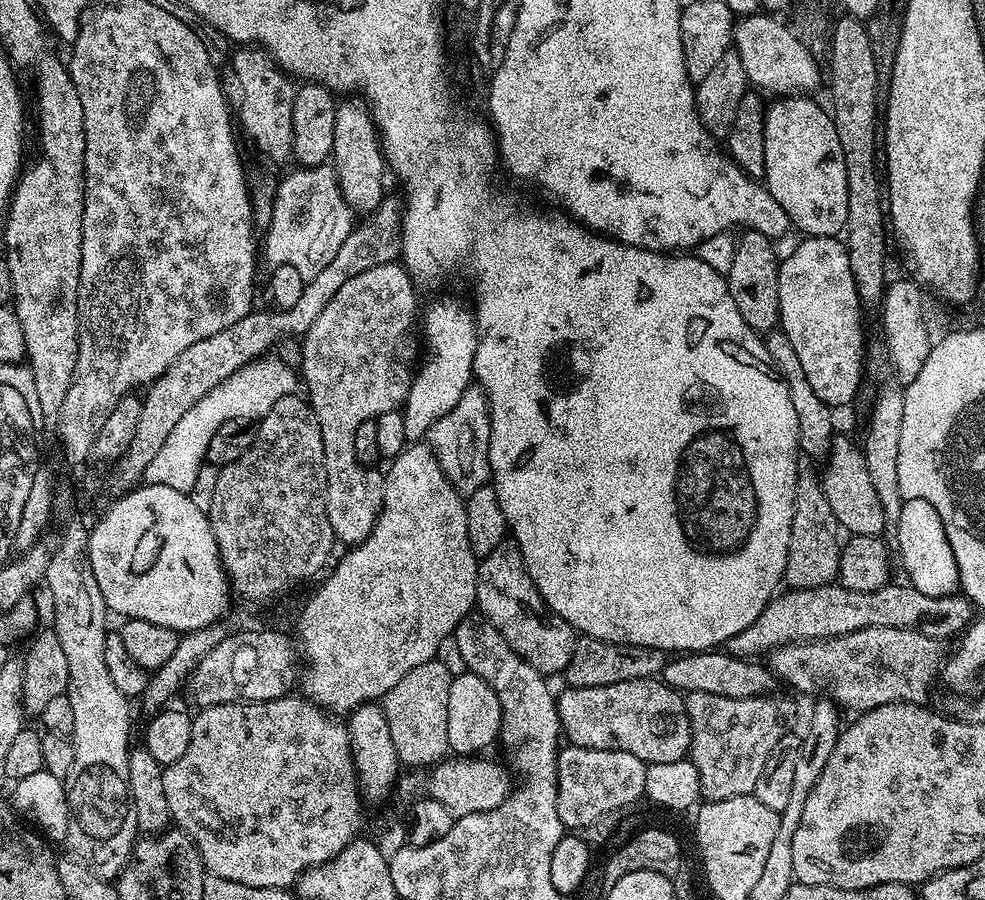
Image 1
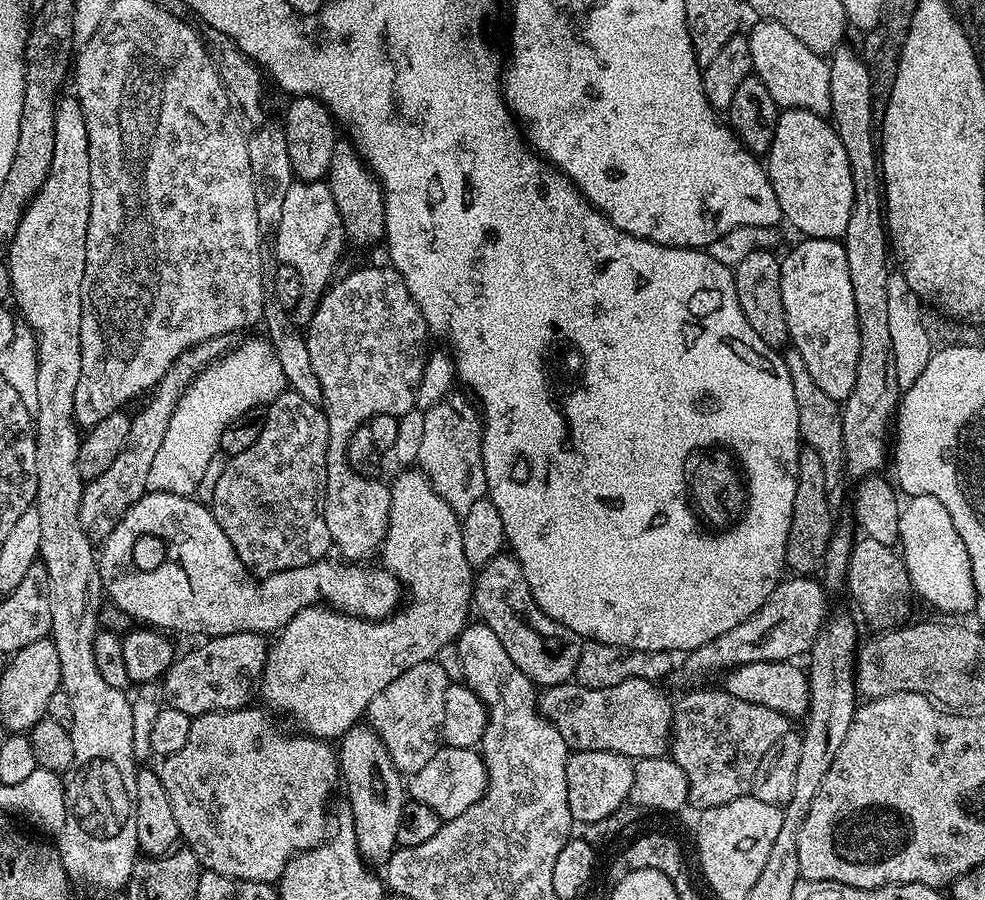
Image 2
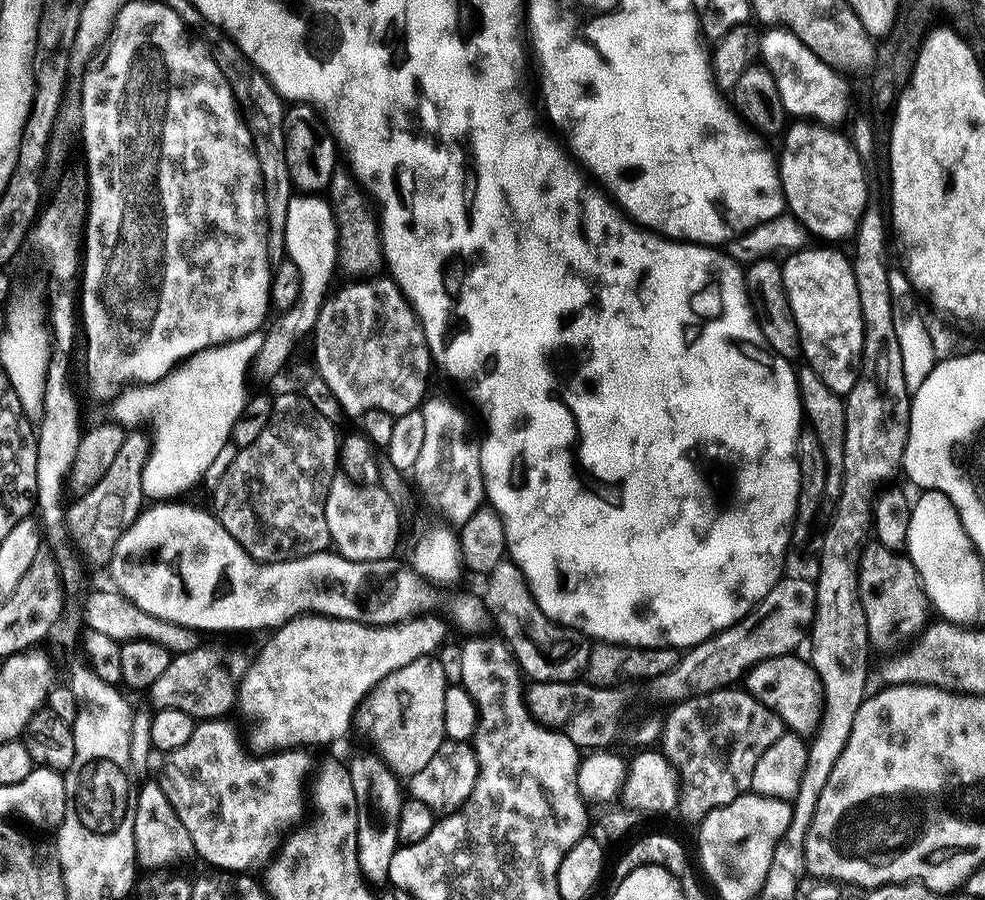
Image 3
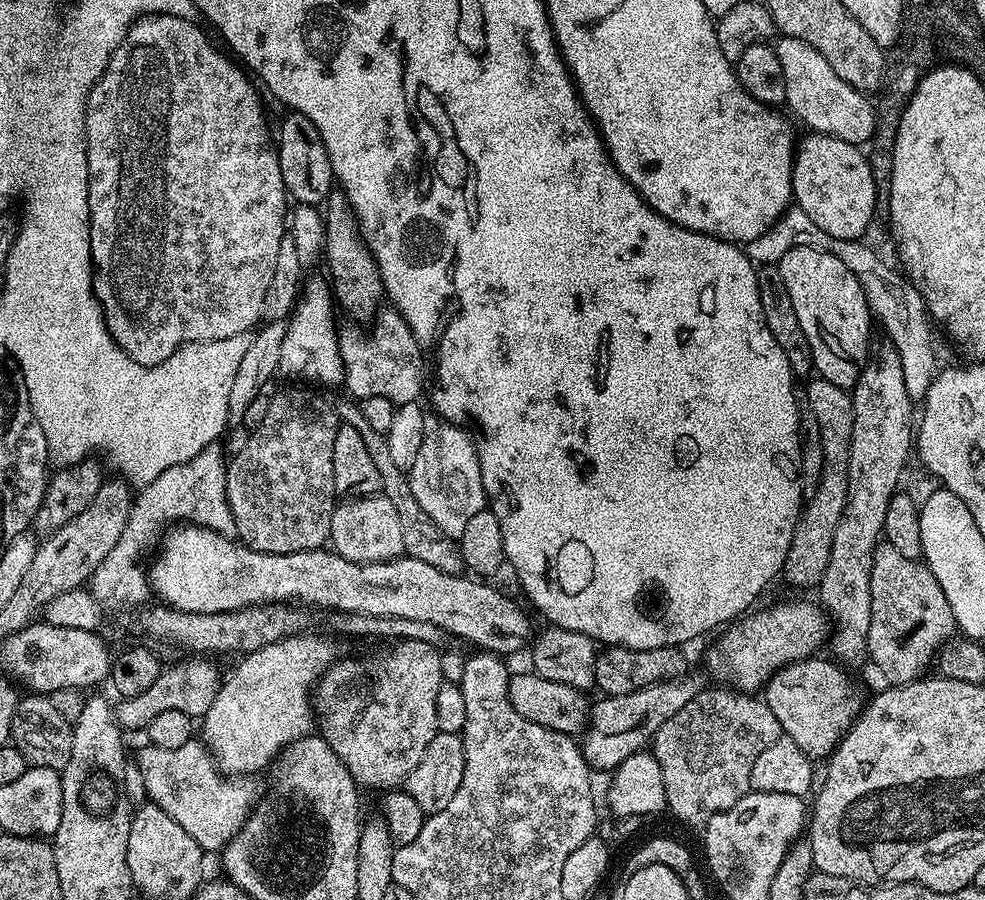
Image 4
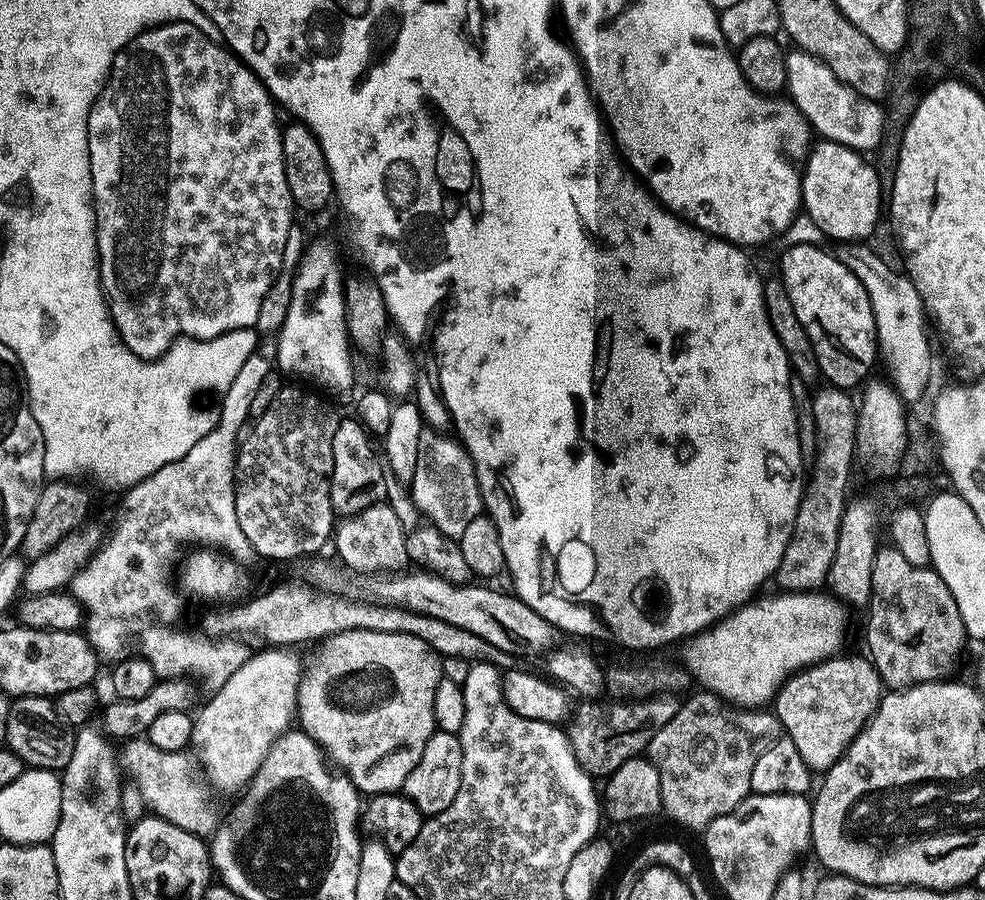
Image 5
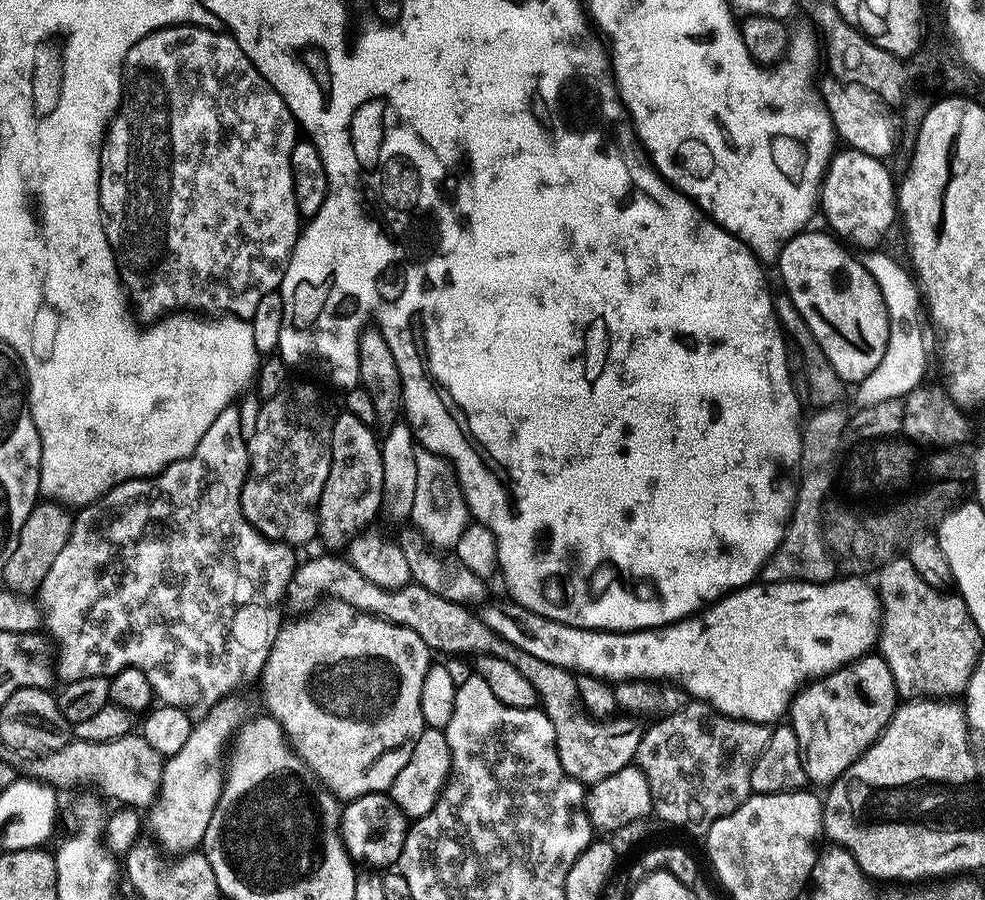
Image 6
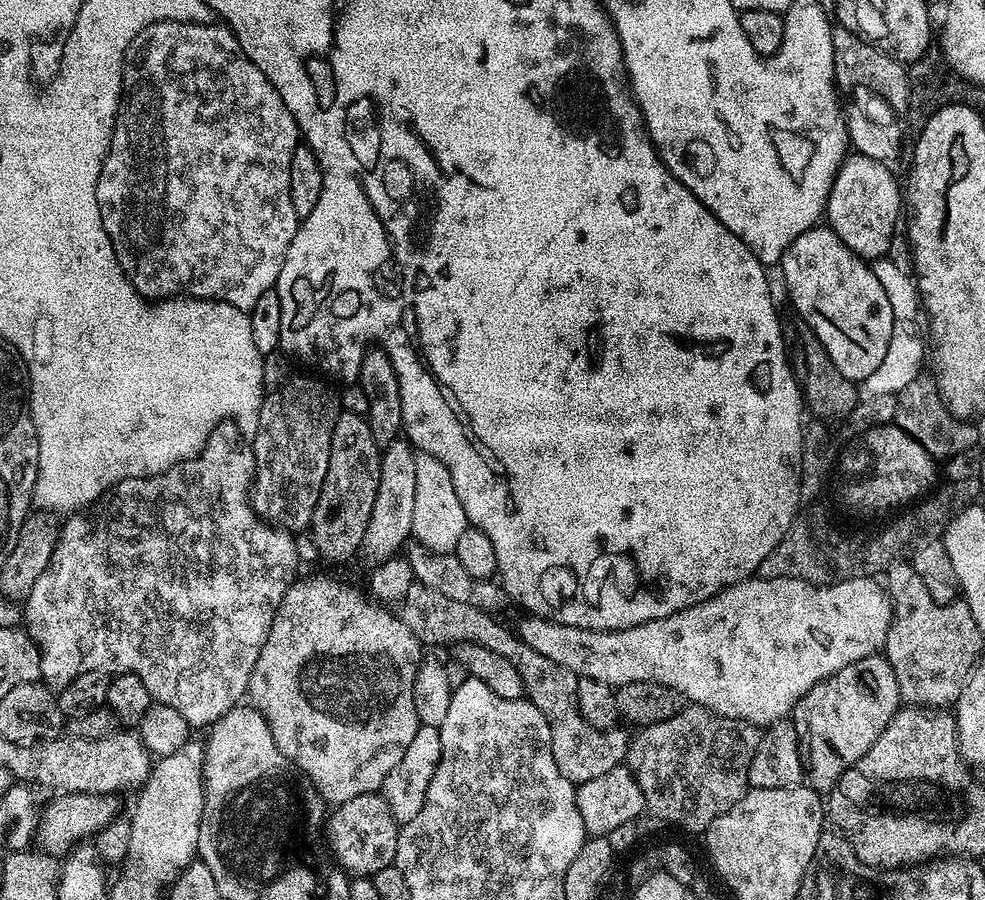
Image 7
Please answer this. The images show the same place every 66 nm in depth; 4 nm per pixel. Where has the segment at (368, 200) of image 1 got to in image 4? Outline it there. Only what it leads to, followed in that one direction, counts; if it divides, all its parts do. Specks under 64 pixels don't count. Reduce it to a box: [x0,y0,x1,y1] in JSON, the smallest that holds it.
[322,190,385,322]

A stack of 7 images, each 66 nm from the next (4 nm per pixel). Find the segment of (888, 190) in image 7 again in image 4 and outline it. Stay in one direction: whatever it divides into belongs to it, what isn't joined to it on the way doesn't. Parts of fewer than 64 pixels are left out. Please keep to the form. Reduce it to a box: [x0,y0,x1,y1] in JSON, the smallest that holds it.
[792,134,878,240]

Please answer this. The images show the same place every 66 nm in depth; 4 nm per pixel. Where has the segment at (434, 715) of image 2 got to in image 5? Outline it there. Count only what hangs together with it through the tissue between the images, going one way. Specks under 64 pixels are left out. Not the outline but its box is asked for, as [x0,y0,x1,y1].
[296,628,442,794]

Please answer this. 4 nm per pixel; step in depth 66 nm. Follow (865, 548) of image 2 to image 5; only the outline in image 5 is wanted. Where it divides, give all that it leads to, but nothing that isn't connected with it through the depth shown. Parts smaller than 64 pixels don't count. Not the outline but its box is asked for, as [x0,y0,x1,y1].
[866,546,969,690]

